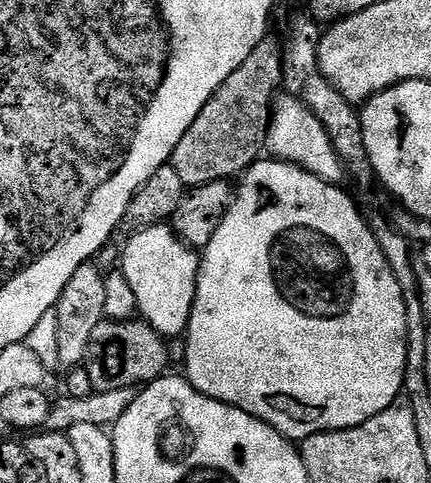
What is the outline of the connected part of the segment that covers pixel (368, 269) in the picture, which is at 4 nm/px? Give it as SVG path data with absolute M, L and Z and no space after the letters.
M273 157L259 158L257 163L254 163L249 169L242 172L240 182L242 184L237 184L234 203L228 209L228 213L224 217L220 229L216 229L212 241L204 248L200 255L198 288L196 289L196 297L194 298L194 308L190 314L190 326L184 332L186 347L190 350L190 356L186 359L186 371L184 370L185 378L189 379L192 386L200 393L204 393L221 403L232 405L244 413L248 413L252 417L264 421L270 427L278 428L279 433L287 437L295 437L294 435L305 437L315 435L321 431L342 431L345 427L355 427L372 417L376 417L376 413L380 413L384 409L391 407L404 391L402 382L404 381L404 369L406 368L406 302L404 301L404 293L400 289L400 281L396 281L396 273L392 273L392 269L388 265L388 261L384 257L384 253L380 249L376 237L370 231L367 216L364 217L358 212L358 207L354 204L353 197L348 192L341 191L343 188L339 184L324 181L320 177L308 173L303 167L298 167L295 163L282 163Z

